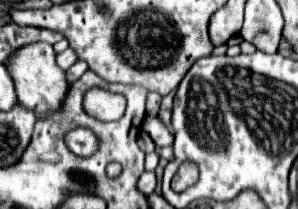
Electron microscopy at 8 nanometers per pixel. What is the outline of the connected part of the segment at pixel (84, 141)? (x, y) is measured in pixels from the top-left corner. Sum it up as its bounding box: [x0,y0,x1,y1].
[64,128,100,156]

